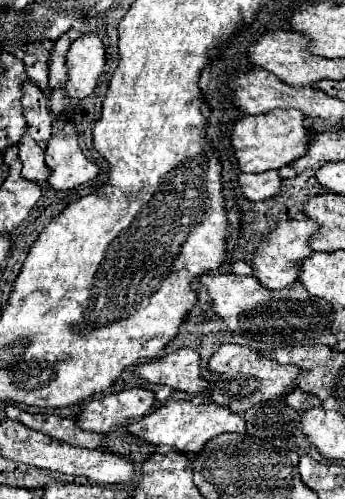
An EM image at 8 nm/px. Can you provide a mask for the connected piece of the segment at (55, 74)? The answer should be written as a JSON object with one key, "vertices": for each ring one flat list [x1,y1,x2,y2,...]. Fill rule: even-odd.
{"vertices":[[69,30,65,36,61,36,53,46,51,60,49,60,49,88,55,88,57,84,61,86,67,81,67,66,65,64,65,54,67,54,71,42,79,36,77,30]]}

